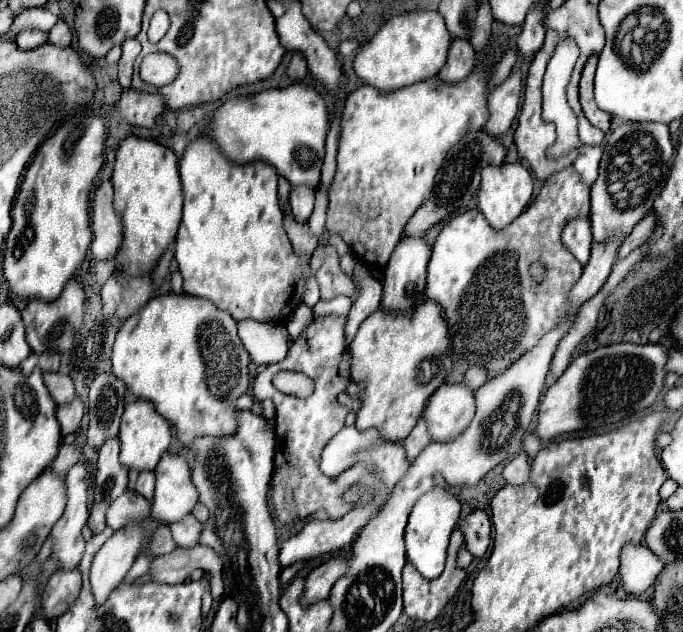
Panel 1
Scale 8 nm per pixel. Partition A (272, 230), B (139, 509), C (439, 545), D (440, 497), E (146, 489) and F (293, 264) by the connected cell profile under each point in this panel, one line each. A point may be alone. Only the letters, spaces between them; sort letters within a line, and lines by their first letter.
A F
B
C D
E

